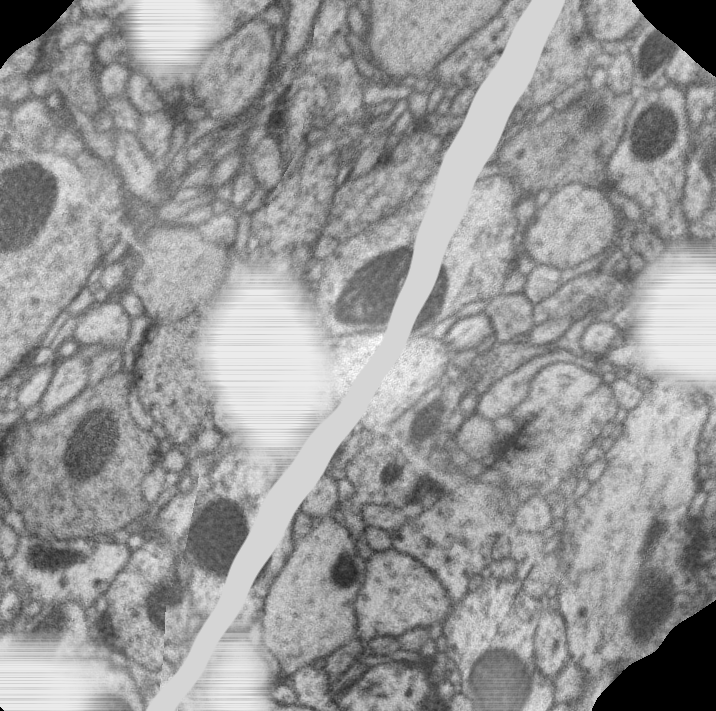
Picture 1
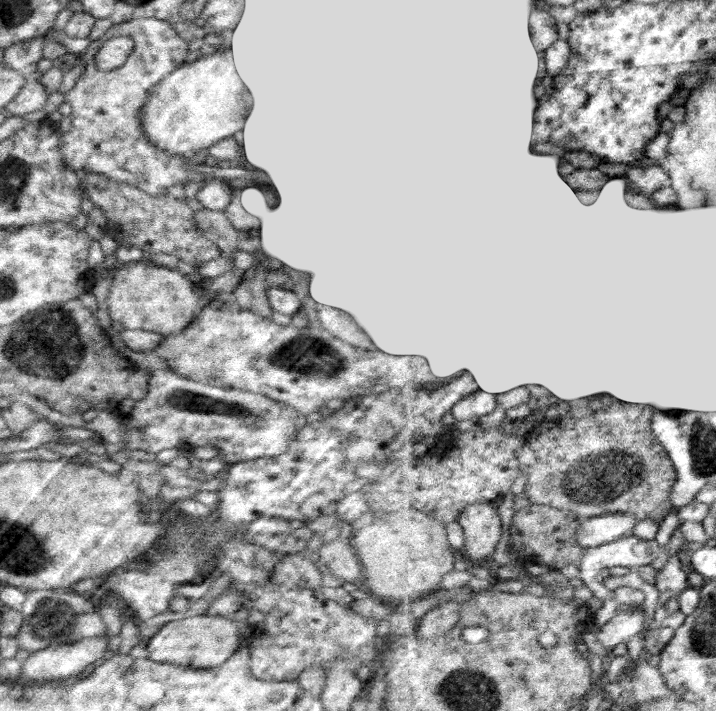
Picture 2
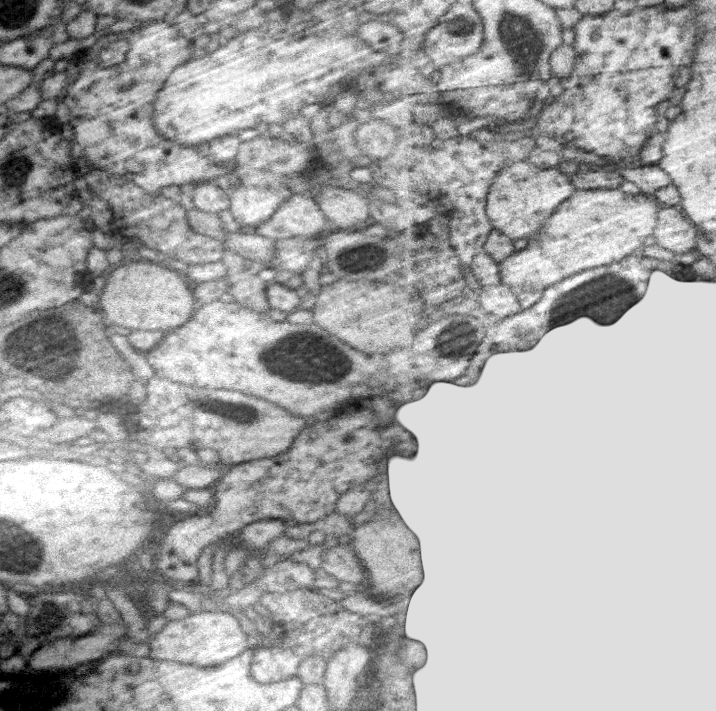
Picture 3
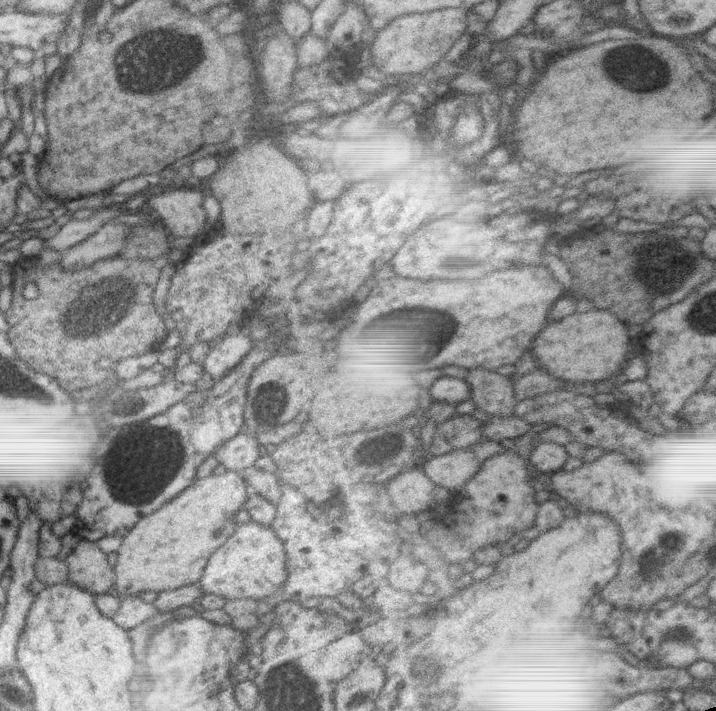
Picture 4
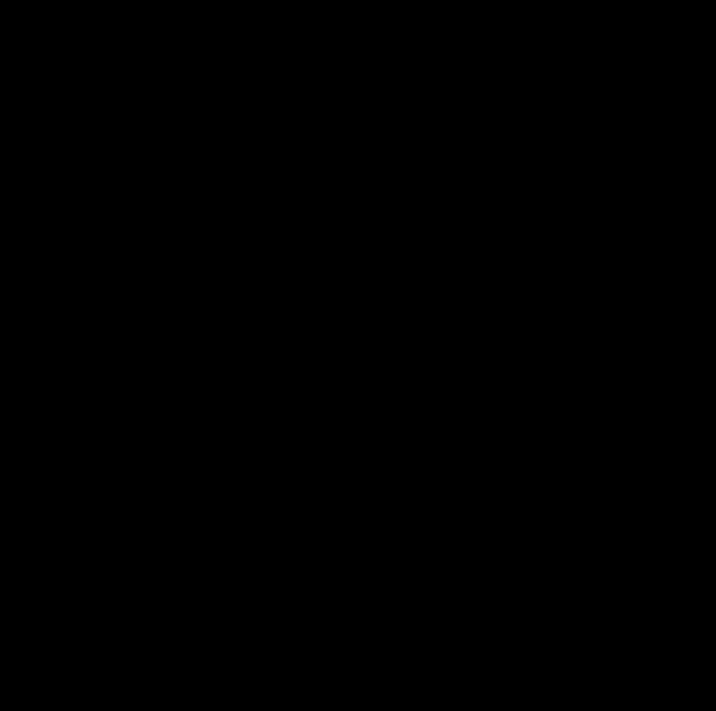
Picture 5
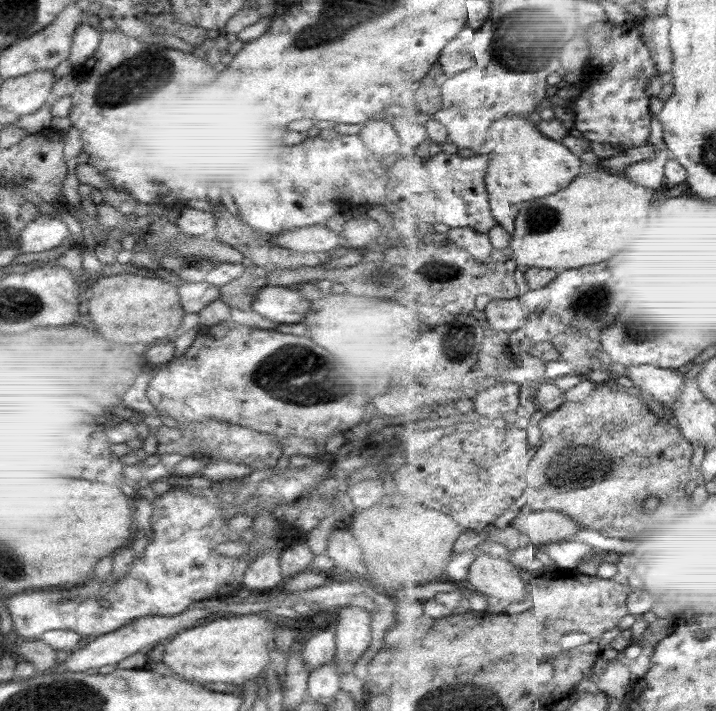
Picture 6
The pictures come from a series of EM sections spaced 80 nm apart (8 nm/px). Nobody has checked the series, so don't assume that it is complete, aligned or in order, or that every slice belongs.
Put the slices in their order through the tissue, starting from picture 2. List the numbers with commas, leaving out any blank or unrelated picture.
2, 3, 4, 1, 6

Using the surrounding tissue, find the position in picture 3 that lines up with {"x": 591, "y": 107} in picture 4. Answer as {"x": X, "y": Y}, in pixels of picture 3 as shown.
{"x": 61, "y": 522}

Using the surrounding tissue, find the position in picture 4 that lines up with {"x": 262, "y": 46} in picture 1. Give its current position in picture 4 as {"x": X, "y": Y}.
{"x": 446, "y": 36}

